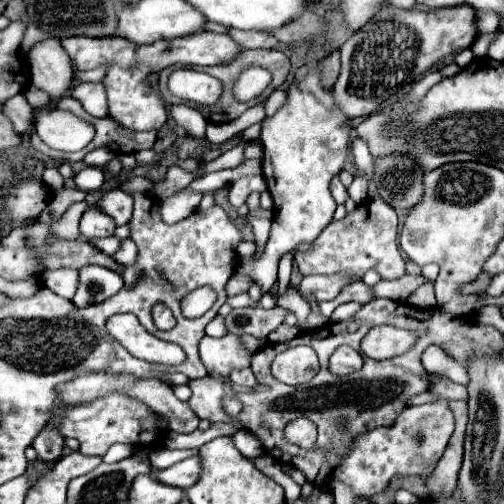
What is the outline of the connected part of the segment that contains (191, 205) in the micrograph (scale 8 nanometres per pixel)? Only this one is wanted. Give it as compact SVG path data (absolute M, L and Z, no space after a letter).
M185 188L167 199L160 201L161 218L167 224L173 224L185 217L199 207L203 195L197 195L197 192Z

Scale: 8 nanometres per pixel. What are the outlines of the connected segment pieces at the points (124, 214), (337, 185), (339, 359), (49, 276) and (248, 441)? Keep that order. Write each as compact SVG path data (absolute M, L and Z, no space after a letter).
M111 189L97 201L97 207L105 215L111 215L111 219L115 219L115 225L125 225L131 219L133 199L121 189Z
M335 177L335 179L331 181L331 193L333 193L333 199L337 201L337 205L343 205L343 203L349 199L347 187L339 181L339 177Z
M338 347L329 359L329 370L340 377L347 377L363 367L363 357L351 347Z
M55 269L55 271L45 271L41 275L41 281L45 287L49 287L53 293L65 299L73 299L79 283L79 271L75 269Z
M245 429L236 432L232 439L235 447L247 458L255 458L264 453L259 438Z

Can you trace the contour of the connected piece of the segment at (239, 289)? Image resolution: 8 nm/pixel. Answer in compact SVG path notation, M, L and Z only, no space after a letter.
M234 275L227 282L225 291L228 297L233 297L240 293L247 292L253 283L254 280L251 278Z

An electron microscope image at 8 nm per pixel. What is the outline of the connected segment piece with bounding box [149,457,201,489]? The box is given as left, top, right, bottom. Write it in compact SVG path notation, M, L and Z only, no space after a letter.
M191 457L191 459L185 459L177 465L169 467L169 469L151 471L149 475L153 479L157 479L159 483L163 483L163 485L189 489L199 479L199 473L201 473L201 461L199 461L199 457Z

